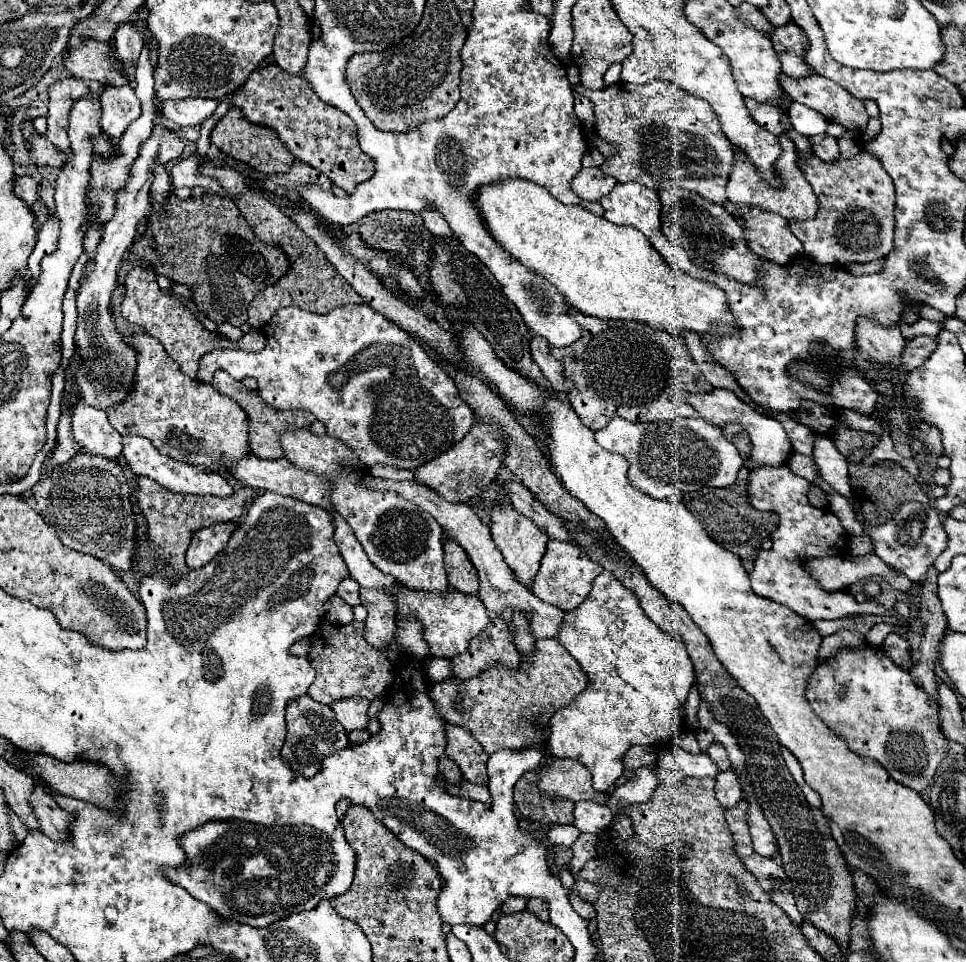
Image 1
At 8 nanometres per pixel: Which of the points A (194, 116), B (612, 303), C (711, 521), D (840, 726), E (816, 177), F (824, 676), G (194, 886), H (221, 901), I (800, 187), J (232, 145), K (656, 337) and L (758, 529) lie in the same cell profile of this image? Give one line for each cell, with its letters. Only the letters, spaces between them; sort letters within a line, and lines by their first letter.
A
B
C L
D F
E
G H
I
J
K

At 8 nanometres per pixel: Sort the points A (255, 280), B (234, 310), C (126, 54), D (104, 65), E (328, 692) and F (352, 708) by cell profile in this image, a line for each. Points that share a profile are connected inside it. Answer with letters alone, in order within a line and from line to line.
A B
C
D
E
F

